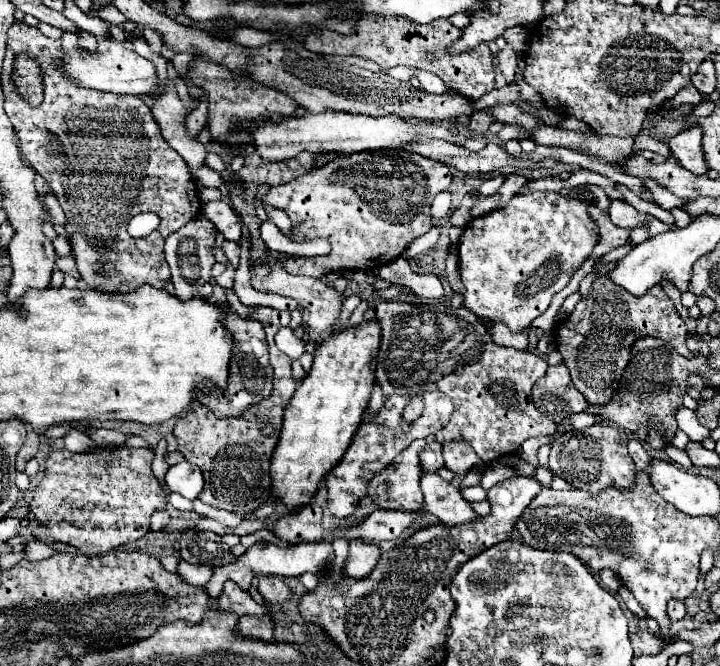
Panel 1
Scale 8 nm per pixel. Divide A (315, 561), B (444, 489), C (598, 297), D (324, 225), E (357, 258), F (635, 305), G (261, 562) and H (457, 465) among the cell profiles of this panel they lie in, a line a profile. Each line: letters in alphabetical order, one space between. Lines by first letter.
A G
B
C F
D E
H

